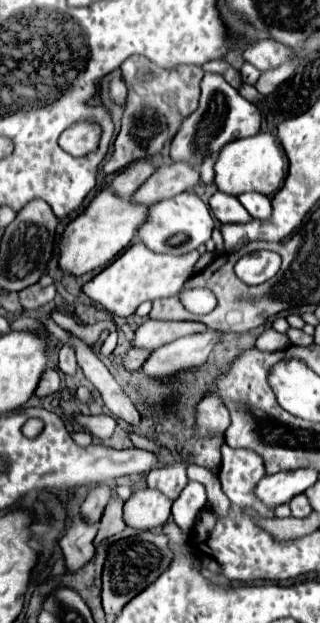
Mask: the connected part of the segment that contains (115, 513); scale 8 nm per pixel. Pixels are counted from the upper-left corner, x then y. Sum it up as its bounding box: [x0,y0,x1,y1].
[94,497,126,547]

